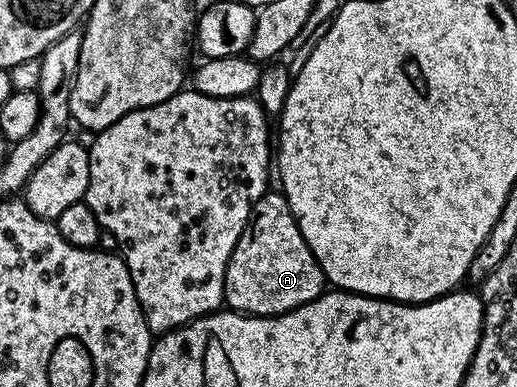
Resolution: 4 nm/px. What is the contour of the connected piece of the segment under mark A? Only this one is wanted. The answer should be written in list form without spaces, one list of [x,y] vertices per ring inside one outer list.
[[[283,191],[265,192],[264,197],[253,206],[248,225],[244,227],[234,246],[234,254],[230,254],[224,279],[224,304],[231,311],[243,312],[250,316],[281,316],[306,302],[317,300],[325,291],[326,281],[322,266],[318,266],[310,246],[306,246],[306,238],[302,238],[302,230],[298,230],[298,222],[286,202]]]

